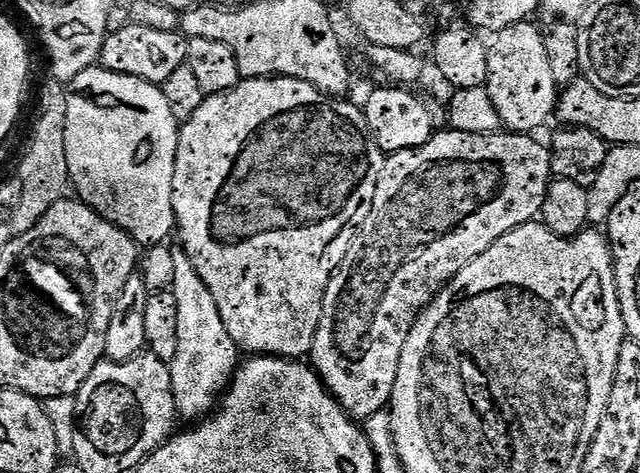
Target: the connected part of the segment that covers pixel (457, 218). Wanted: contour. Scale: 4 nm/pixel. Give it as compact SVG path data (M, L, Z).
M496 132L491 135L492 155L479 159L488 168L498 168L502 178L492 182L490 188L476 182L458 182L456 166L465 161L444 142L440 150L431 145L418 150L403 150L391 155L376 178L376 191L372 194L372 207L354 237L336 275L324 293L322 316L318 320L312 341L311 365L319 374L327 390L353 419L372 418L392 401L394 380L406 336L420 319L420 314L437 294L482 252L486 252L499 238L514 228L525 226L543 211L548 187L553 181L552 158L542 143L528 132Z

